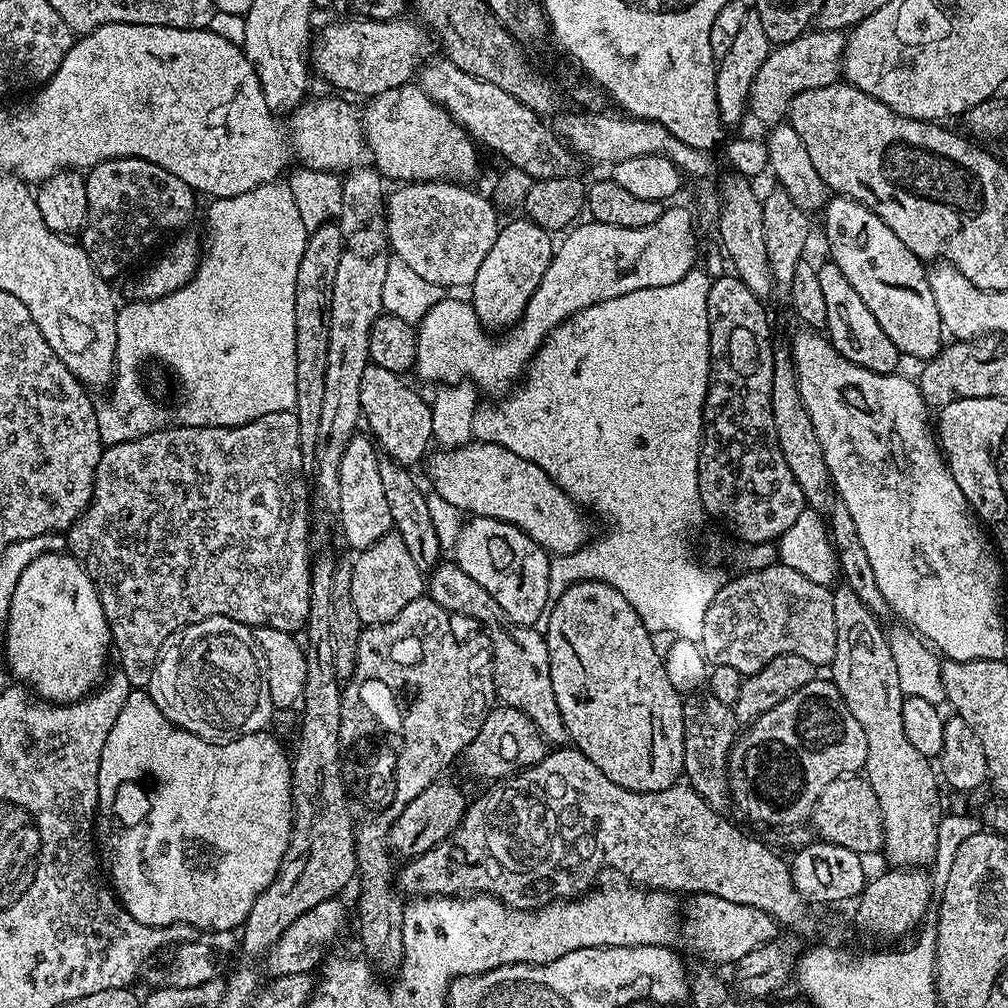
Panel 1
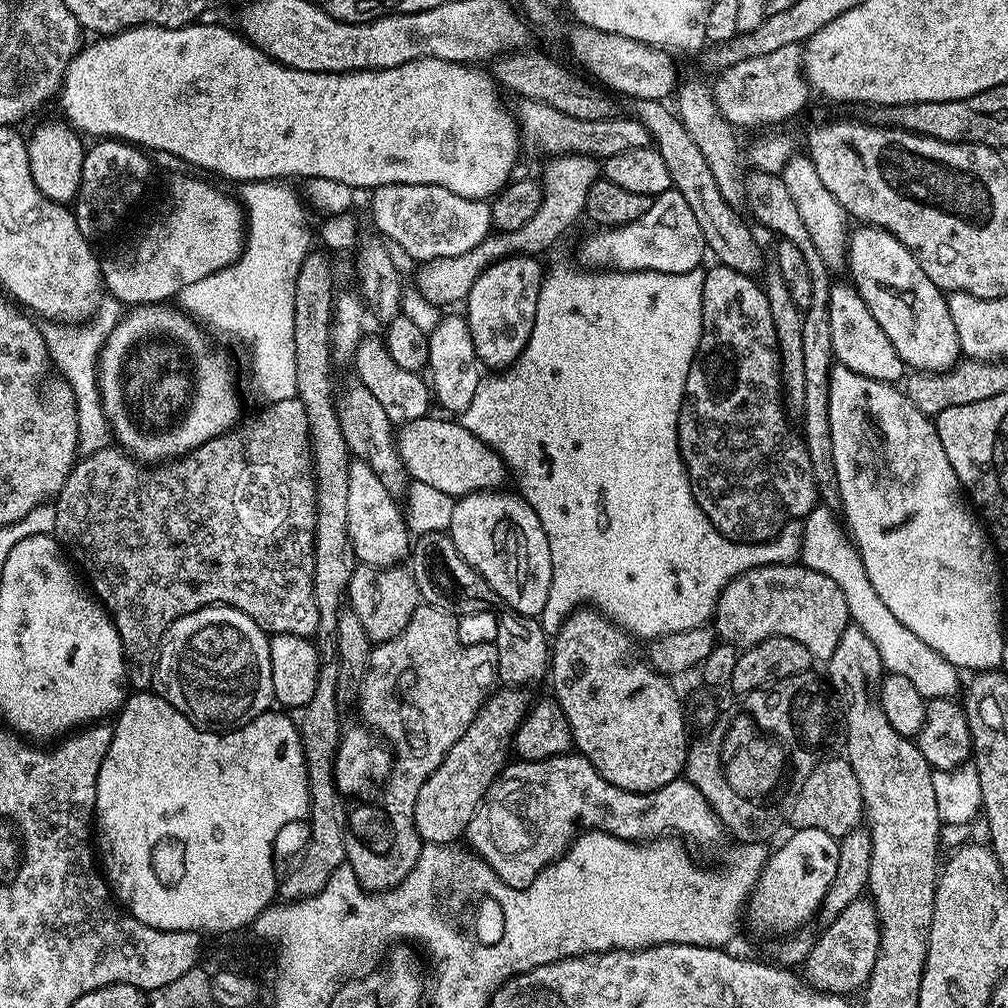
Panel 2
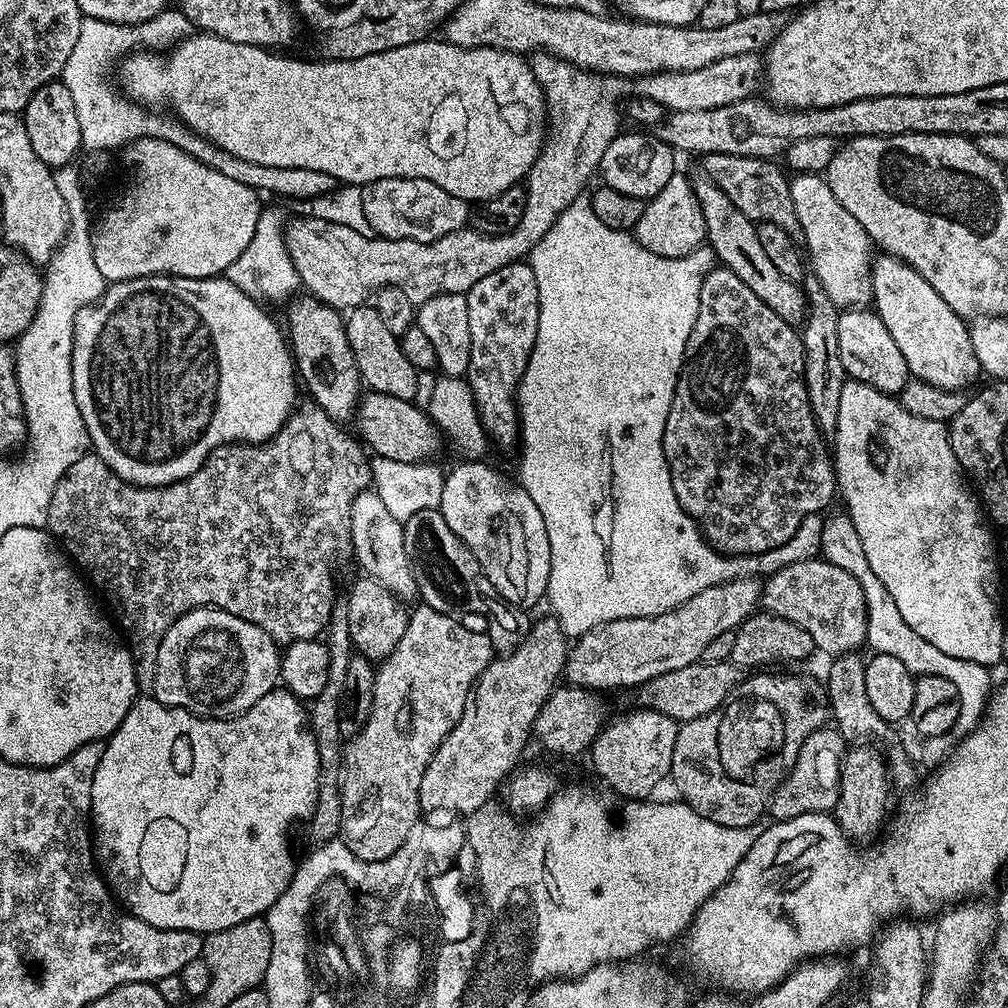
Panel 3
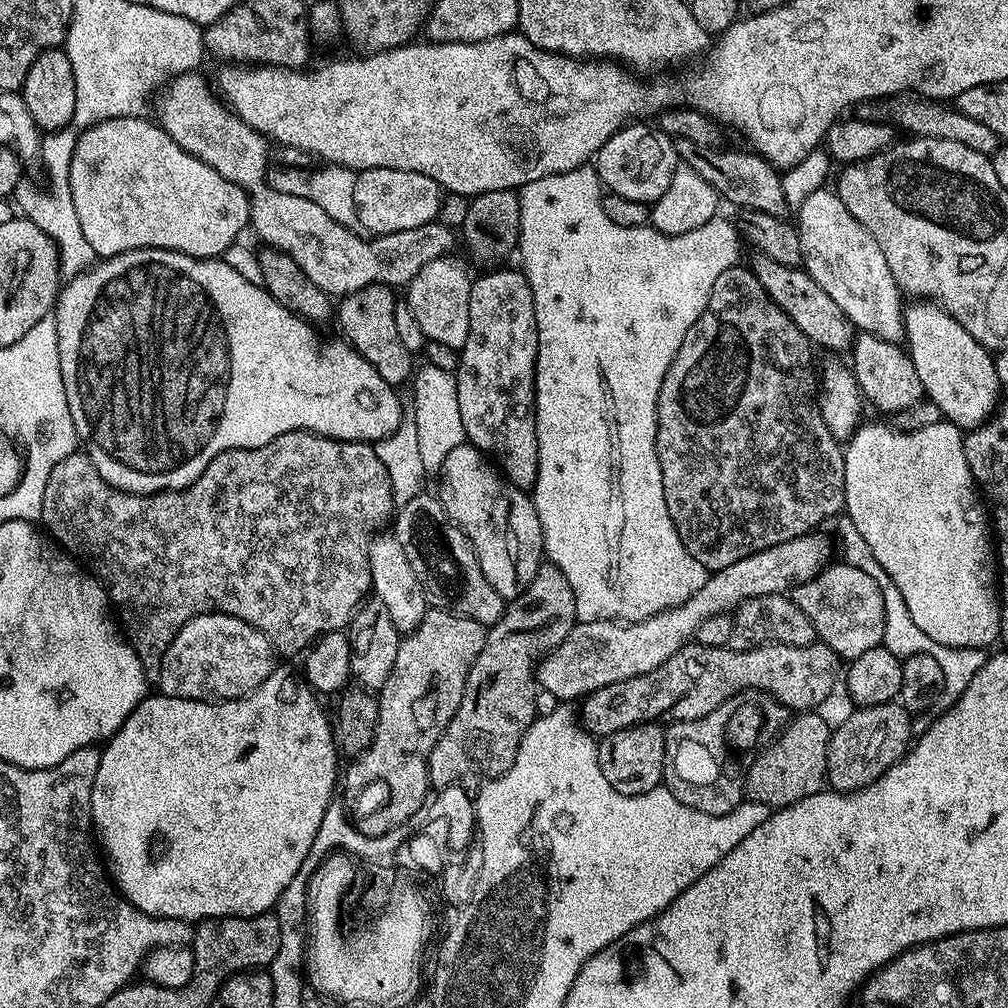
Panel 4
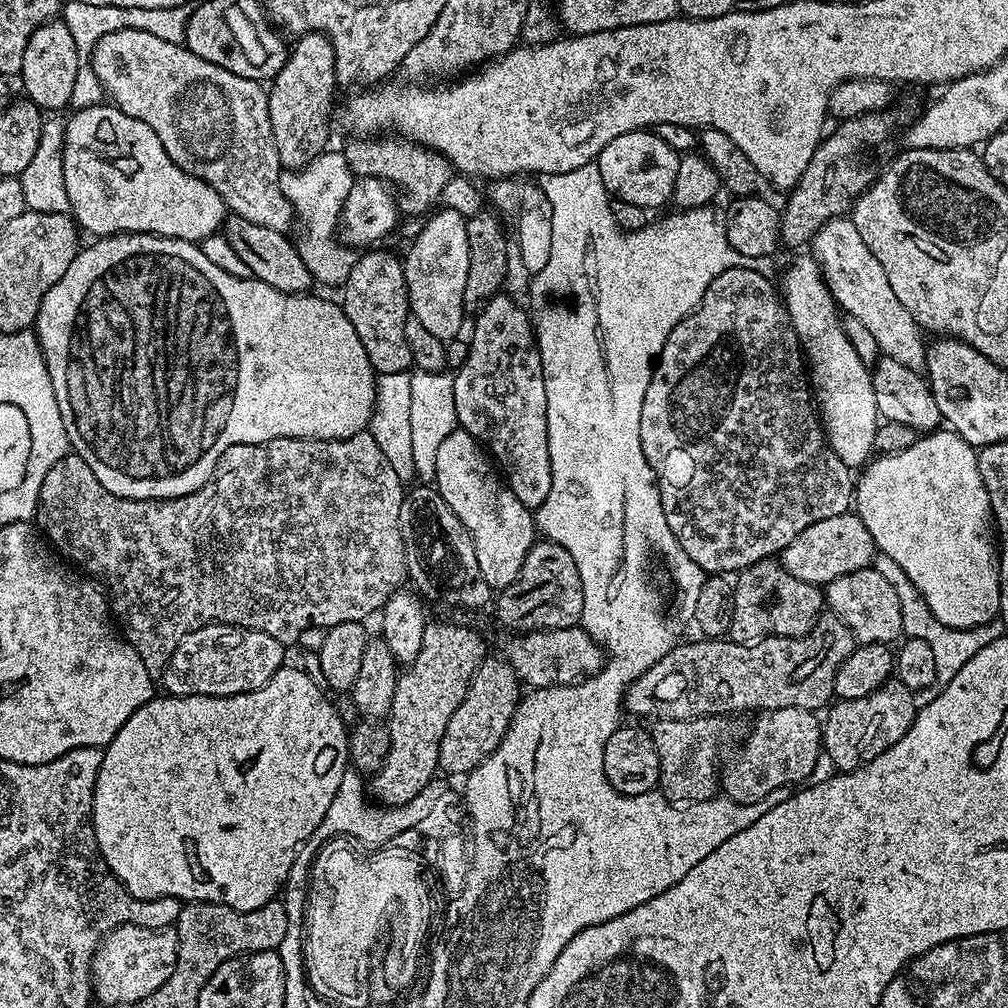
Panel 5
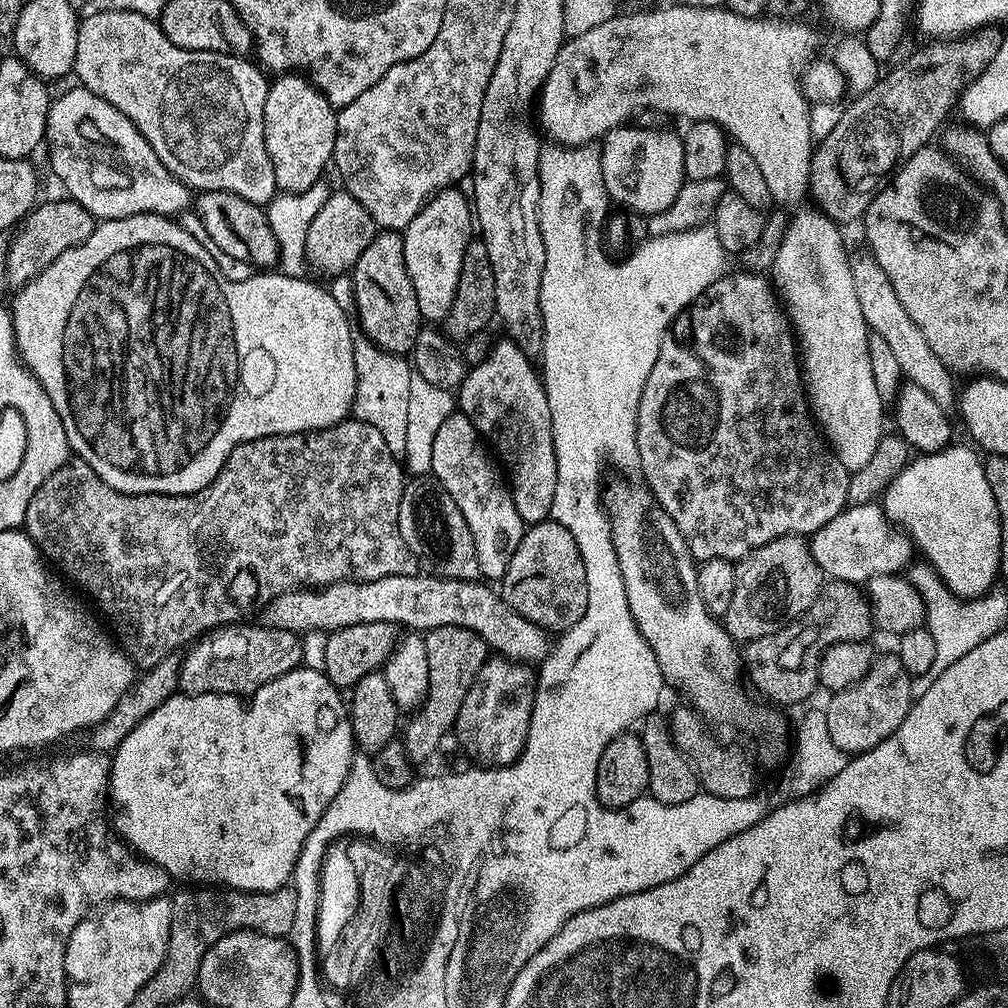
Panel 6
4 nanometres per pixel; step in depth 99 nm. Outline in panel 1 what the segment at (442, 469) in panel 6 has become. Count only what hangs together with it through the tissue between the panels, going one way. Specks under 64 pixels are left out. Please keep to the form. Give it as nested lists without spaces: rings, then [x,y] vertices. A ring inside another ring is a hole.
[[[473,516],[463,521],[458,542],[454,549],[454,563],[498,606],[502,606],[505,617],[514,624],[535,625],[536,619],[545,615],[549,607],[548,599],[548,565],[549,553],[514,524],[507,524],[498,518]]]

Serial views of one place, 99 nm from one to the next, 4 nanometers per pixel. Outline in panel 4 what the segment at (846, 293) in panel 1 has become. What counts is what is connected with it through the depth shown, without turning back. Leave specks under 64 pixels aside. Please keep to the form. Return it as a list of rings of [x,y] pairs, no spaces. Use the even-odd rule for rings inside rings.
[[[860,332],[852,341],[850,367],[860,387],[861,397],[880,412],[891,414],[906,410],[925,399],[922,378],[914,370],[914,362],[900,344],[886,342],[872,332]]]

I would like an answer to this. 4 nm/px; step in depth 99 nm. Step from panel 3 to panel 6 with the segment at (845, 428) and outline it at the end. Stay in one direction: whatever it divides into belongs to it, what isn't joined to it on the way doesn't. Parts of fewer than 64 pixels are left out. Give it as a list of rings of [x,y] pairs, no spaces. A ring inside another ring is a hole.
[[[920,454],[915,458],[909,459],[907,466],[896,475],[894,482],[890,482],[890,486],[882,497],[882,507],[889,520],[911,536],[912,543],[918,549],[919,555],[920,552],[924,555],[921,557],[931,564],[934,571],[939,574],[940,579],[944,581],[948,591],[954,596],[961,598],[982,596],[997,583],[1000,575],[1000,515],[998,514],[997,505],[993,508],[988,508],[988,495],[990,493],[992,492],[940,492],[940,460],[932,460],[927,454]]]

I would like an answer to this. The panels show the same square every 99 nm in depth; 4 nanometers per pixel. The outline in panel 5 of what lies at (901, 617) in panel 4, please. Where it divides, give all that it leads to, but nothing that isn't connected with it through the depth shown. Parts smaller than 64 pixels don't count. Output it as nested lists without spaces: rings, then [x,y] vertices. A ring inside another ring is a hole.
[[[877,555],[874,566],[882,574],[882,578],[886,578],[886,582],[890,582],[890,586],[894,586],[894,594],[898,594],[898,602],[902,606],[905,633],[911,638],[922,638],[922,642],[926,642],[926,646],[930,646],[930,650],[934,650],[935,687],[937,689],[945,688],[950,682],[950,678],[954,678],[954,674],[958,674],[958,670],[962,670],[962,666],[966,666],[966,662],[970,662],[970,658],[974,658],[974,654],[978,654],[978,650],[982,650],[982,646],[990,646],[990,642],[1005,635],[1005,625],[1001,624],[999,619],[991,620],[989,624],[983,624],[977,628],[946,627],[945,624],[934,619],[926,602],[920,596],[920,591],[914,586],[914,582],[910,582],[910,578],[906,578],[906,570],[902,570],[902,566],[898,566],[898,562],[894,562],[889,556]]]

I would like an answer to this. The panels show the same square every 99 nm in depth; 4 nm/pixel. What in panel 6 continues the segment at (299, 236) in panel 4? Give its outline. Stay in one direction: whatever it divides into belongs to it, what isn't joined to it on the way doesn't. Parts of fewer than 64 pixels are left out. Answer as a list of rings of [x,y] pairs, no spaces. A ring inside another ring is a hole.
[[[110,9],[104,13],[90,14],[81,19],[74,76],[80,79],[77,81],[83,87],[98,94],[98,98],[106,98],[106,102],[110,102],[110,106],[122,110],[122,114],[126,114],[126,118],[130,118],[130,122],[134,122],[134,126],[142,134],[142,138],[146,138],[146,142],[150,142],[150,146],[154,150],[154,154],[158,154],[162,166],[166,166],[166,170],[170,170],[170,174],[174,174],[183,184],[187,184],[189,189],[195,190],[197,193],[228,191],[230,194],[246,198],[247,202],[261,206],[267,205],[268,201],[277,195],[274,166],[270,166],[270,154],[266,154],[264,142],[264,111],[266,110],[266,94],[270,80],[251,59],[207,52],[206,50],[186,50],[182,46],[174,46],[174,42],[170,42],[170,38],[166,38],[166,34],[160,29],[160,25],[155,19],[131,12],[128,9]]]

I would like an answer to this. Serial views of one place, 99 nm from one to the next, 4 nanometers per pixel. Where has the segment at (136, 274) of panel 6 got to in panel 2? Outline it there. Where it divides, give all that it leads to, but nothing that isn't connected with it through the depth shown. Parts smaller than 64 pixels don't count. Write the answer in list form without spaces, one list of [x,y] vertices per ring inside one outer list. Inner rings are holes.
[[[171,303],[163,304],[138,304],[129,307],[123,313],[120,321],[113,328],[113,332],[106,337],[99,353],[98,365],[100,364],[100,376],[98,375],[98,399],[101,408],[104,409],[104,416],[108,419],[108,426],[115,443],[123,448],[129,456],[135,456],[137,460],[153,466],[165,463],[169,460],[176,460],[179,456],[185,456],[193,452],[198,446],[202,446],[207,440],[220,436],[235,428],[240,416],[240,400],[236,397],[236,384],[232,381],[228,370],[227,360],[218,352],[212,349],[212,344],[207,340],[205,329],[201,327],[188,312],[179,307],[171,308]],[[429,414],[427,416],[423,416],[422,418],[418,418],[414,422],[410,422],[409,424],[403,425],[399,429],[398,432],[398,443],[400,446],[400,457],[402,458],[402,462],[406,466],[406,470],[408,471],[409,477],[415,483],[418,484],[425,484],[426,486],[434,486],[434,490],[442,490],[442,494],[446,494],[447,496],[453,497],[453,498],[459,498],[462,496],[468,496],[471,494],[471,492],[486,492],[489,490],[496,490],[501,487],[500,484],[503,482],[504,479],[508,478],[510,476],[510,473],[507,468],[504,467],[504,460],[500,455],[496,453],[496,451],[493,450],[490,446],[486,446],[486,442],[482,442],[482,438],[474,438],[474,434],[470,434],[470,430],[466,430],[466,426],[463,424],[463,422],[457,422],[456,424],[454,421],[455,419],[452,418],[444,418],[448,420],[435,420],[435,415]]]

